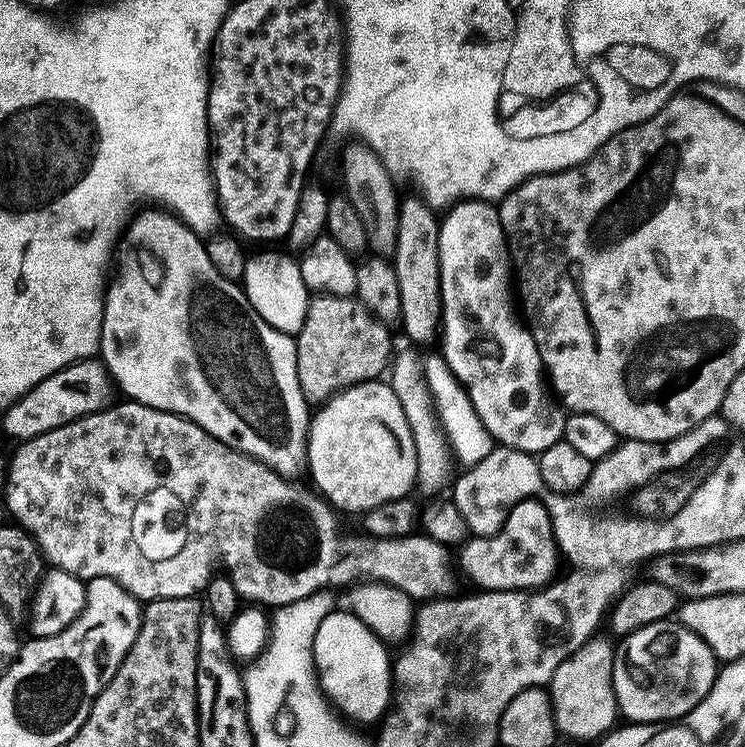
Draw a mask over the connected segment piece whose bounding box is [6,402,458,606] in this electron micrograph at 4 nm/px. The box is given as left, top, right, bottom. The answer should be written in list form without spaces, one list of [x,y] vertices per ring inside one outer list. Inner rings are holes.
[[[119,402],[113,403],[107,408],[103,408],[101,412],[96,412],[94,415],[88,415],[82,419],[76,419],[72,423],[67,423],[66,426],[56,427],[54,430],[47,431],[46,434],[36,435],[35,438],[21,441],[17,446],[16,450],[8,464],[8,472],[6,474],[6,506],[9,512],[12,514],[13,520],[15,523],[19,524],[19,527],[23,528],[24,531],[28,532],[30,536],[36,541],[37,548],[40,549],[41,555],[53,566],[56,568],[63,569],[64,572],[74,574],[76,577],[87,582],[92,580],[94,577],[110,578],[114,582],[121,584],[127,592],[132,593],[137,600],[141,602],[147,602],[149,600],[160,600],[162,598],[168,597],[186,597],[191,599],[200,593],[203,593],[205,588],[207,588],[208,583],[213,579],[214,572],[212,568],[216,568],[221,564],[225,568],[226,579],[232,583],[238,590],[238,594],[248,602],[255,602],[257,605],[265,606],[264,604],[272,604],[271,606],[279,606],[282,604],[289,604],[290,602],[298,602],[302,598],[309,596],[310,594],[319,591],[325,587],[324,584],[327,580],[333,580],[336,584],[344,584],[348,579],[351,578],[355,572],[365,572],[365,577],[371,578],[376,582],[383,582],[386,584],[392,584],[396,588],[401,589],[408,596],[412,597],[415,601],[418,602],[428,602],[433,598],[448,598],[457,591],[456,588],[456,574],[458,575],[457,569],[454,567],[454,556],[450,553],[449,545],[439,544],[436,540],[430,539],[427,534],[413,534],[411,536],[403,536],[397,540],[377,540],[375,538],[369,539],[367,542],[368,545],[365,546],[364,552],[356,552],[353,556],[344,556],[340,560],[340,540],[336,537],[336,516],[337,513],[333,511],[330,507],[327,500],[321,498],[319,495],[313,494],[311,496],[308,492],[303,492],[300,488],[295,488],[295,483],[289,482],[285,477],[277,474],[276,471],[272,468],[267,468],[265,464],[261,464],[260,461],[256,460],[253,456],[245,456],[242,452],[236,452],[232,448],[228,448],[225,444],[222,443],[218,438],[214,438],[208,432],[202,431],[197,424],[193,424],[192,421],[183,419],[179,416],[173,414],[173,412],[163,412],[157,408],[151,408],[145,404],[138,404],[135,402],[123,402],[124,404],[119,404]],[[320,552],[324,552],[324,564],[316,564],[316,560],[320,560]]]

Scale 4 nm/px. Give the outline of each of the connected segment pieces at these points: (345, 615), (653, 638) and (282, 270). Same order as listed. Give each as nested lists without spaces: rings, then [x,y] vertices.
[[[333,610],[329,616],[322,618],[322,626],[318,626],[318,634],[312,643],[312,660],[316,663],[321,689],[337,709],[342,708],[358,720],[377,719],[376,721],[389,711],[390,689],[393,687],[392,664],[384,648],[387,648],[385,641],[372,633],[350,610]]]
[[[675,619],[659,620],[650,626],[642,626],[638,630],[634,630],[629,636],[623,637],[622,644],[624,649],[619,649],[618,655],[612,661],[612,685],[616,694],[616,707],[621,717],[625,716],[625,721],[635,722],[637,724],[655,725],[655,720],[664,720],[660,722],[676,722],[681,718],[687,717],[694,706],[698,706],[698,702],[702,702],[702,698],[706,698],[706,694],[714,686],[718,675],[718,657],[712,648],[702,638],[698,638],[698,634],[694,634],[689,628],[682,627]]]
[[[287,251],[284,252],[260,252],[257,256],[249,255],[244,266],[242,287],[252,303],[252,309],[261,318],[270,326],[274,326],[274,330],[295,337],[306,322],[310,293],[306,282],[302,282],[299,263]]]

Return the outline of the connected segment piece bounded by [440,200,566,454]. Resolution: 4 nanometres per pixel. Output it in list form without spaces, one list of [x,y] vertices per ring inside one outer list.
[[[462,200],[459,204],[453,205],[445,216],[448,217],[443,217],[440,220],[440,297],[444,303],[444,314],[442,317],[442,344],[444,340],[442,355],[444,363],[456,375],[456,379],[467,388],[472,405],[480,420],[487,426],[487,430],[491,433],[493,441],[499,442],[505,448],[517,448],[520,452],[530,452],[533,454],[545,452],[547,448],[554,446],[563,437],[566,412],[553,399],[549,389],[546,387],[546,369],[542,358],[538,354],[538,346],[534,342],[532,333],[528,331],[525,321],[518,315],[518,308],[514,303],[513,289],[512,292],[508,289],[508,280],[510,284],[510,277],[513,275],[513,271],[508,255],[508,239],[504,237],[504,231],[500,225],[499,211],[491,203],[483,200]]]

